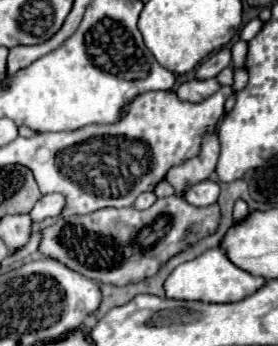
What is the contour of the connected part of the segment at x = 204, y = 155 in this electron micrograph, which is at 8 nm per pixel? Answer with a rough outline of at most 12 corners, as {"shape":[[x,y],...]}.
{"shape":[[207,132],[201,150],[167,172],[175,194],[209,178],[219,158],[217,132]]}

